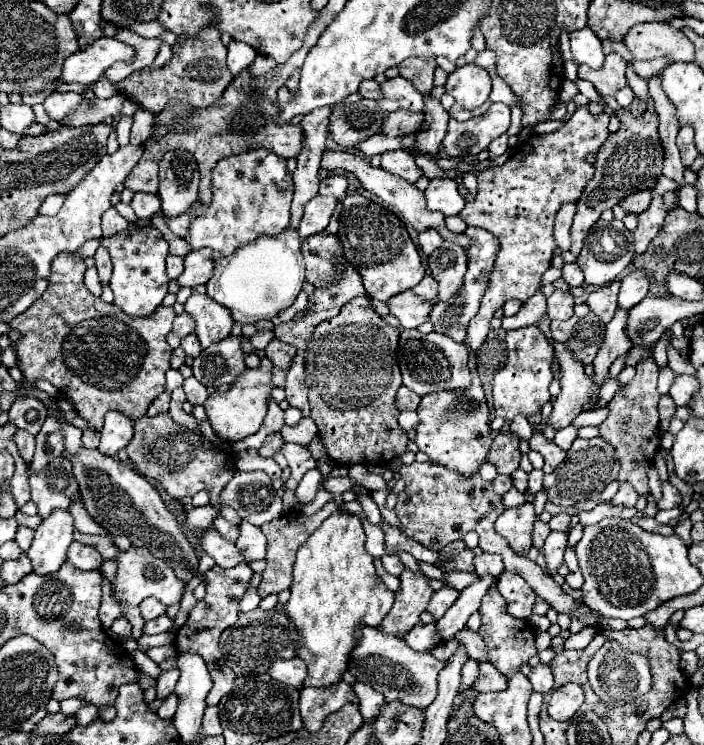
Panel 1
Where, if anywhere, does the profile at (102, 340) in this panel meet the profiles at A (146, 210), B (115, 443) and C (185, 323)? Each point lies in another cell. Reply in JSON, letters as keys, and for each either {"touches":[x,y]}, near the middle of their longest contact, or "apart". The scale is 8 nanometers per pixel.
{"A":"apart","B":{"touches":[117,411]},"C":{"touches":[169,332]}}

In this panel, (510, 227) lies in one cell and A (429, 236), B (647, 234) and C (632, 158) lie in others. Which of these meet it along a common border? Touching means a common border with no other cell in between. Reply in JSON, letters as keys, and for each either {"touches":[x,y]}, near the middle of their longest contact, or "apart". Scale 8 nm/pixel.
{"A":"apart","B":"apart","C":{"touches":[586,183]}}

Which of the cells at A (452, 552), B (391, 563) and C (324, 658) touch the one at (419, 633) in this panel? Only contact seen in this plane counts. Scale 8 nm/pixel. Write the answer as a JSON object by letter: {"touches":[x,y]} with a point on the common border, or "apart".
{"A":"apart","B":"apart","C":"apart"}

